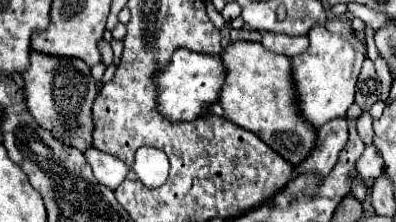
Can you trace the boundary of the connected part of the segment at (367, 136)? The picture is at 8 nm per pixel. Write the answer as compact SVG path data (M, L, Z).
M362 113L358 119L358 135L364 141L364 145L372 145L374 141L374 129L372 129L372 117L370 113Z

